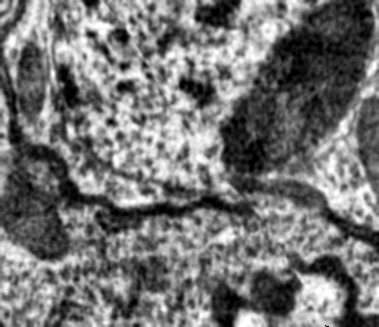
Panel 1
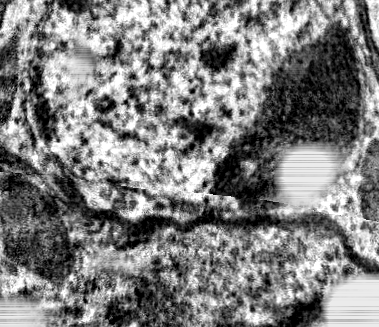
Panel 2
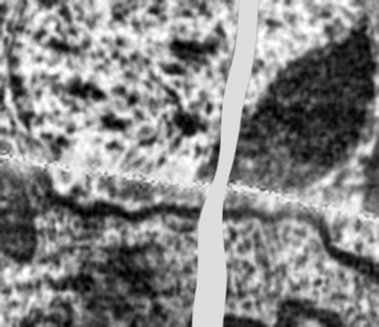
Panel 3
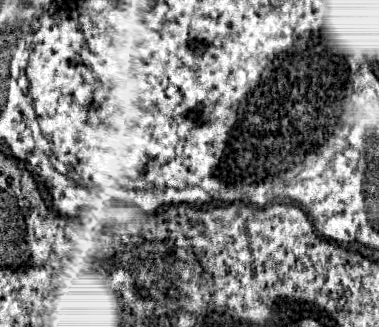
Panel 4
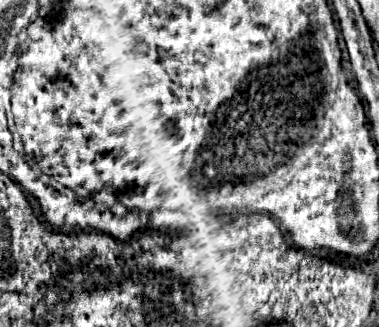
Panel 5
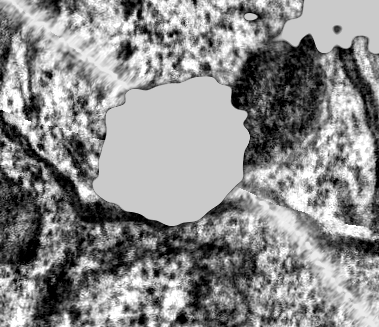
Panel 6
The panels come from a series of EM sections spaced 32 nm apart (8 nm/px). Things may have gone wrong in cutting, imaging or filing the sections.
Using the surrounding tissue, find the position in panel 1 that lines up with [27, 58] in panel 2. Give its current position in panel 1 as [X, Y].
[50, 45]

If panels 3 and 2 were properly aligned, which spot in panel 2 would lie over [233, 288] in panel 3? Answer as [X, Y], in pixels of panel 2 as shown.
[245, 297]

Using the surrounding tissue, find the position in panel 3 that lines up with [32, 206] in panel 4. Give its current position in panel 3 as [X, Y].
[33, 189]

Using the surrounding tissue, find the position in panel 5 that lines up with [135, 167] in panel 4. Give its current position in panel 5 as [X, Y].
[112, 195]

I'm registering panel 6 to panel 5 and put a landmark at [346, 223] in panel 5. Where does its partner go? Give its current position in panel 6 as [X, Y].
[346, 214]

